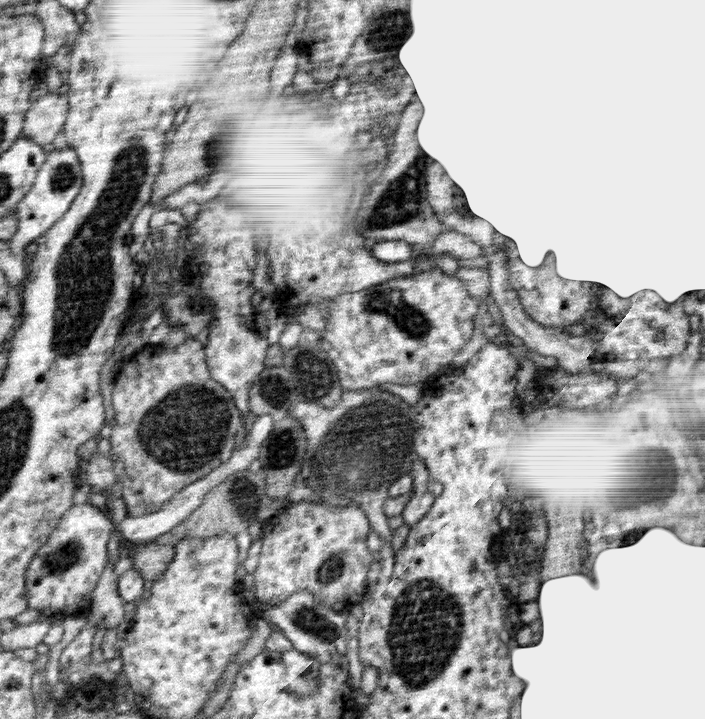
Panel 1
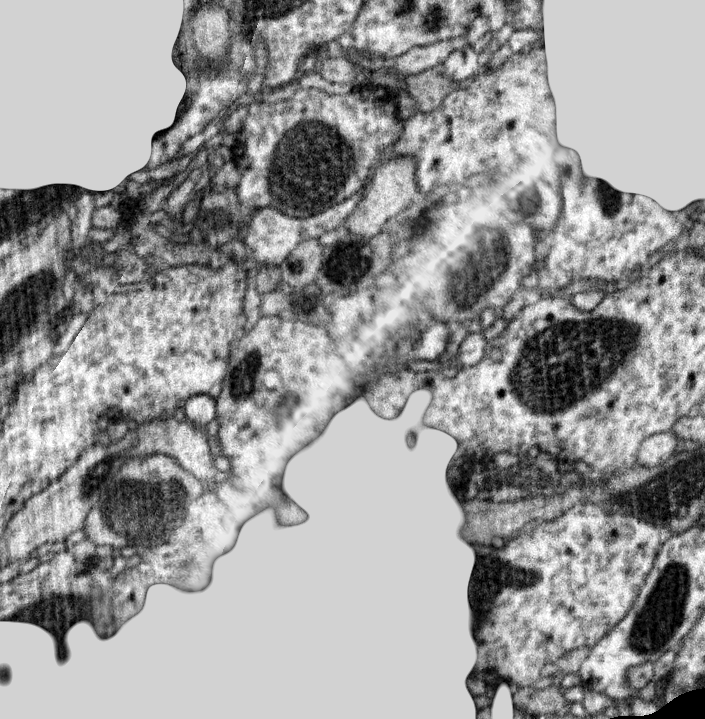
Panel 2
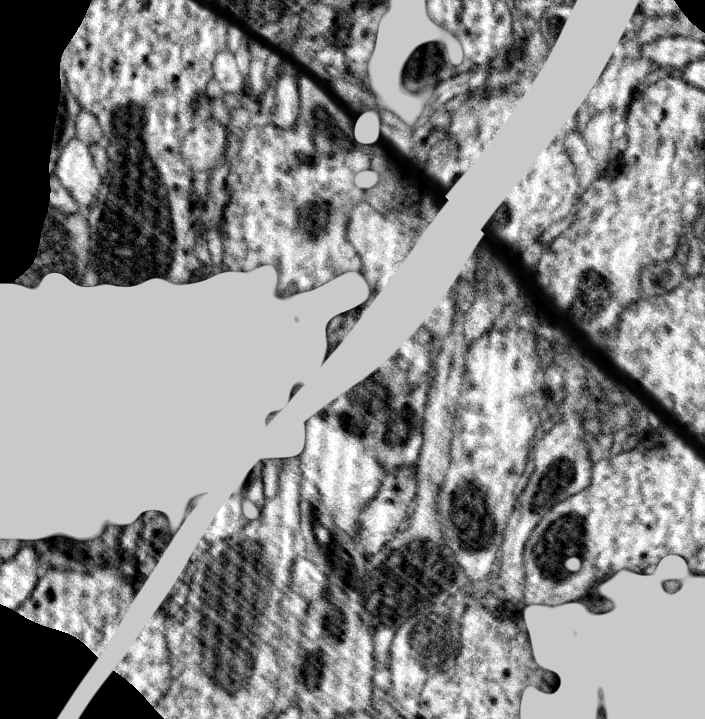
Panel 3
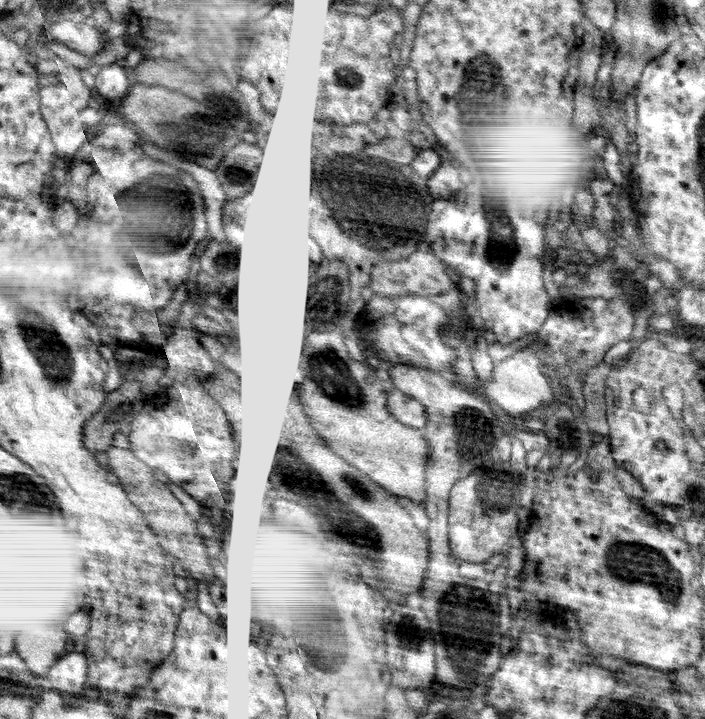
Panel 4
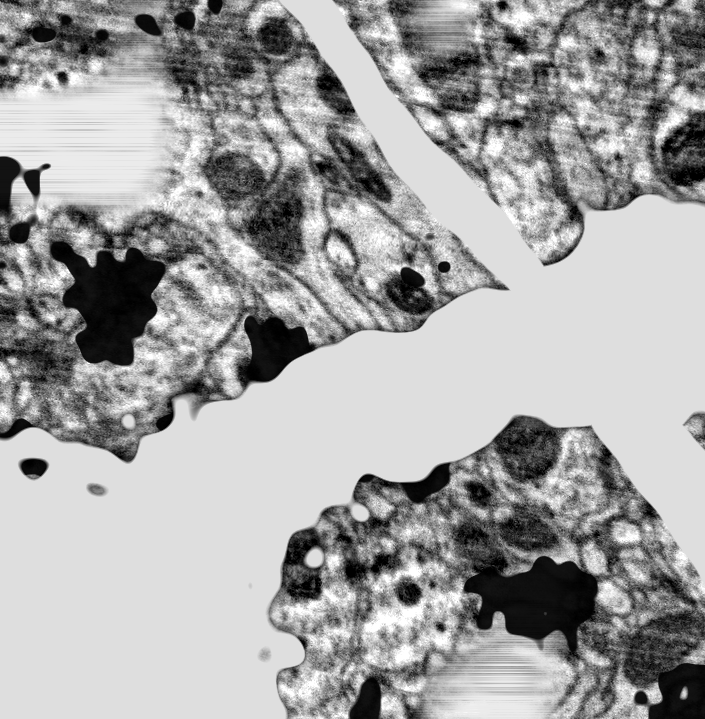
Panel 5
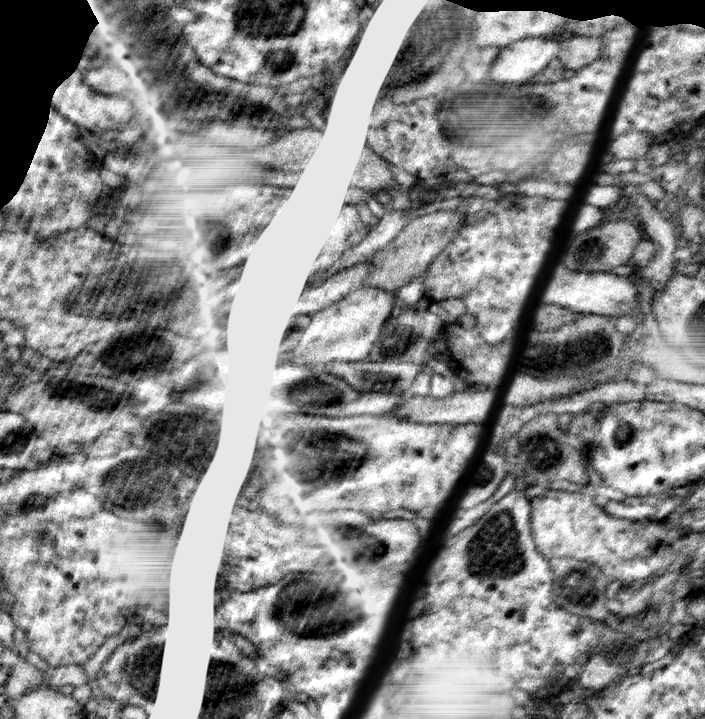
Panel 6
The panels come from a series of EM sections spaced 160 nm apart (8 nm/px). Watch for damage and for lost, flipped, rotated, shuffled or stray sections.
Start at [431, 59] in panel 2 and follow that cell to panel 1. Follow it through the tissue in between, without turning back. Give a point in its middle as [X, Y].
[106, 610]

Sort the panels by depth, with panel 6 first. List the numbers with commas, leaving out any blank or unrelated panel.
6, 3, 5, 4, 1, 2

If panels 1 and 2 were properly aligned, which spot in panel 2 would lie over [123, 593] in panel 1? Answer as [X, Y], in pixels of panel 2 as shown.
[454, 61]

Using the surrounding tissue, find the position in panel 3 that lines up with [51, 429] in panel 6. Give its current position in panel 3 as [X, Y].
[353, 706]

